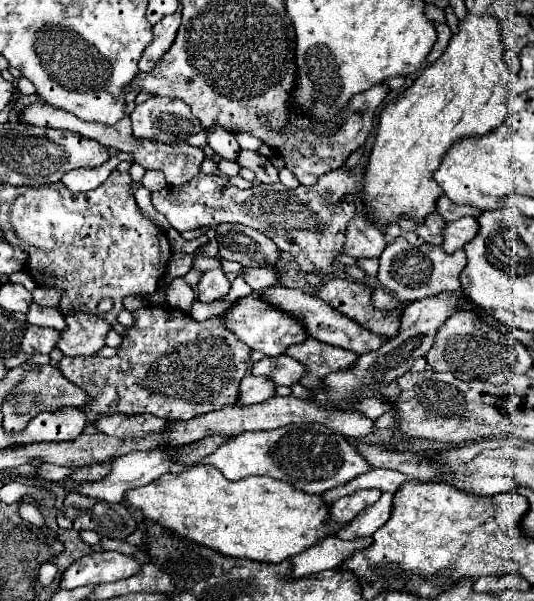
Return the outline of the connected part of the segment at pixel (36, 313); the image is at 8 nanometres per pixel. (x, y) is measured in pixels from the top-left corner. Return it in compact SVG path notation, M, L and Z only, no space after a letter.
M31 303L29 305L27 321L31 325L39 325L39 327L57 325L57 327L51 327L51 329L57 329L57 331L63 331L65 329L65 317L61 315L59 309L55 309L55 307L41 307L37 303Z

